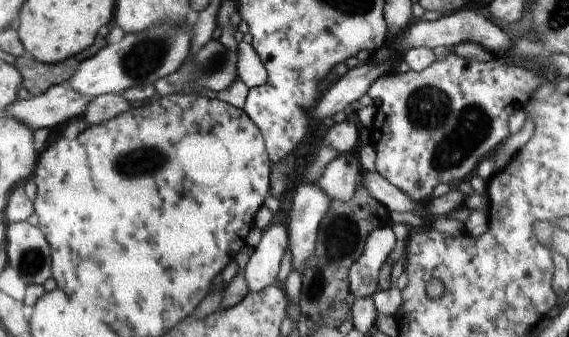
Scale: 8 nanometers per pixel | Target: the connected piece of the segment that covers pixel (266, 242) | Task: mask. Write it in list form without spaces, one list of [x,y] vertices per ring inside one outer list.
[[[270,224],[244,267],[243,274],[250,292],[259,292],[276,281],[280,263],[289,246],[288,230],[284,224]]]

